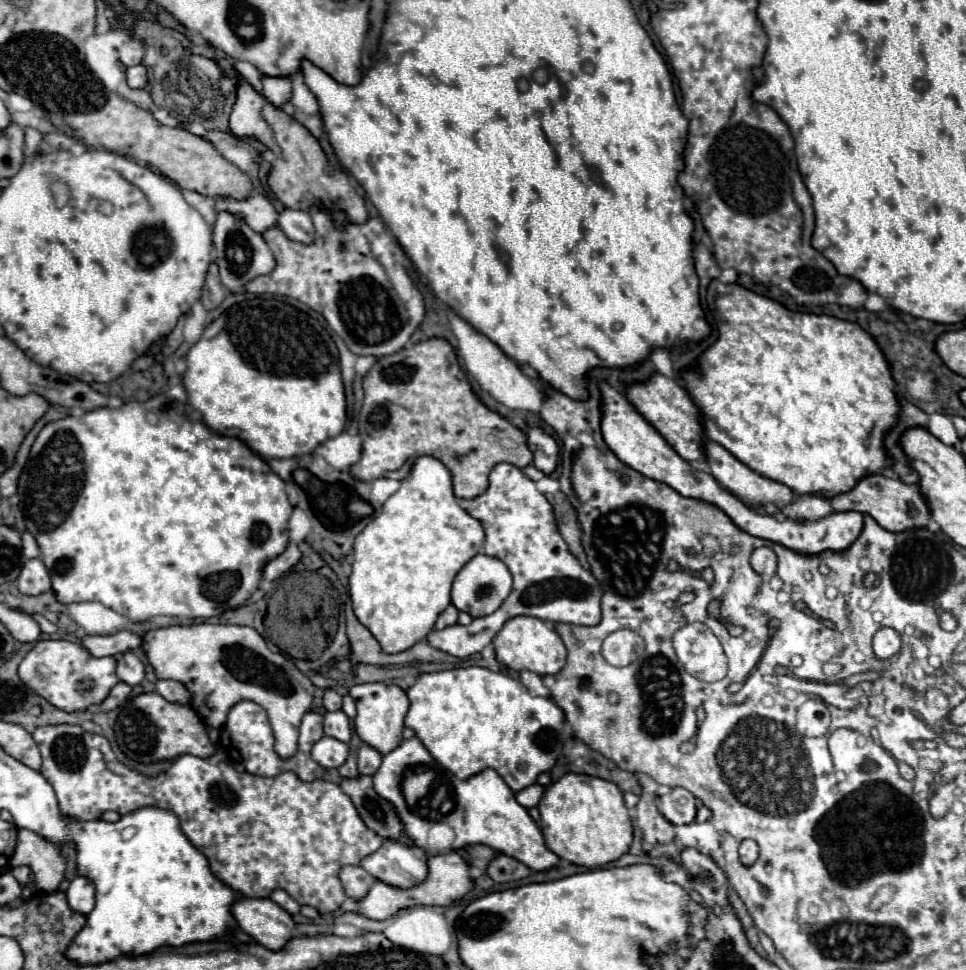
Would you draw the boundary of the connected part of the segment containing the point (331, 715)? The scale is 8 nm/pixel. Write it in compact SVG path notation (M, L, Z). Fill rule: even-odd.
M342 710L326 712L326 716L324 716L324 734L330 736L330 738L336 738L340 742L350 742L350 738L352 738L350 718Z

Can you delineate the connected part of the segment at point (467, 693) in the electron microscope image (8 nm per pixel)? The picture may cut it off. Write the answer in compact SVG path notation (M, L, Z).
M478 666L452 668L418 676L418 682L408 688L406 694L410 698L410 710L404 724L416 732L432 758L460 780L468 780L486 768L494 768L514 792L520 792L536 784L538 774L548 772L562 752L562 728L566 724L562 710L550 698L532 696L520 680L508 674L490 672L488 668Z

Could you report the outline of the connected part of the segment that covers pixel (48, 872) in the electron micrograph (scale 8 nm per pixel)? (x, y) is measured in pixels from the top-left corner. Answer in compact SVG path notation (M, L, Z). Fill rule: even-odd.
M24 828L18 830L18 844L10 860L10 868L16 866L28 866L32 870L34 886L40 894L50 894L58 890L66 868L64 856L60 854L56 844Z

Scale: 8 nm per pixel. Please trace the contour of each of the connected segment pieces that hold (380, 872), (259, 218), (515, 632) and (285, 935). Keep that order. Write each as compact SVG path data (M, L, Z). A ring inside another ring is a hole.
M386 840L380 850L360 862L360 866L390 886L410 888L426 878L426 852Z
M250 194L244 200L234 200L234 198L224 198L224 196L214 198L214 214L220 214L224 210L246 220L246 224L260 234L276 226L276 218L278 218L278 212L268 202L268 198L260 194Z
M516 616L508 620L502 626L502 630L496 634L492 644L496 650L498 662L512 672L530 670L540 676L546 676L546 674L556 674L566 662L566 646L562 638L556 634L556 630L548 628L546 622L530 616Z
M240 898L232 908L240 928L268 950L282 950L294 936L292 916L268 898Z

